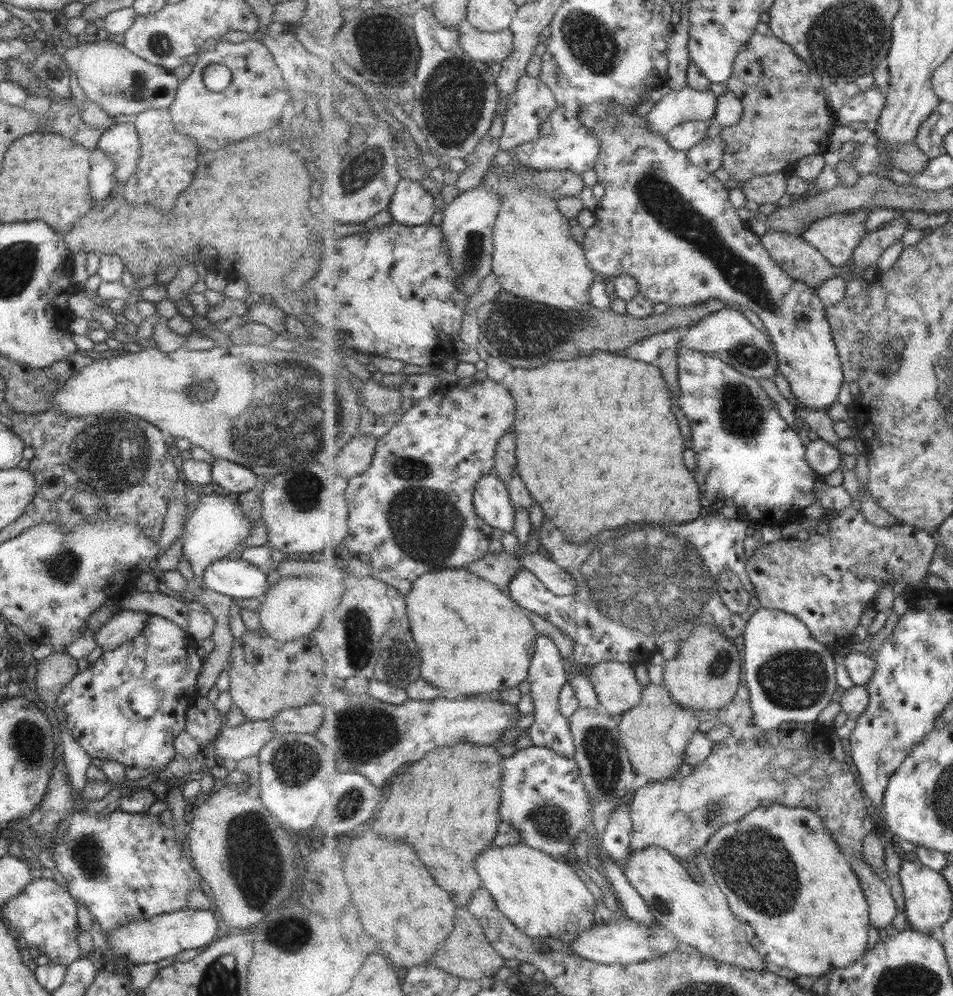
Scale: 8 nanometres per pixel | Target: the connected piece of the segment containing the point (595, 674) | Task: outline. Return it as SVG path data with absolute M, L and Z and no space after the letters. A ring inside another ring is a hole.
M605 661L591 669L588 679L593 683L605 713L618 718L641 702L643 686L635 678L634 665Z

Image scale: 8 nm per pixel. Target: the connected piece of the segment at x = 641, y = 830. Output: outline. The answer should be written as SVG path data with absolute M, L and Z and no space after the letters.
M744 682L738 690L737 696L727 706L718 710L718 717L723 724L730 726L732 735L725 741L716 744L716 750L701 764L694 766L694 770L683 778L661 782L648 782L635 792L631 804L631 819L633 832L631 848L633 851L647 847L666 848L669 852L684 862L692 862L709 839L727 824L741 821L745 814L762 805L785 804L795 807L808 808L818 814L823 826L831 831L834 839L842 849L842 853L851 858L863 858L864 838L871 833L873 824L863 788L859 788L855 774L849 772L851 766L843 761L835 760L832 746L832 729L824 724L802 723L795 729L782 727L775 730L763 730L754 721L754 708L751 706L750 689Z

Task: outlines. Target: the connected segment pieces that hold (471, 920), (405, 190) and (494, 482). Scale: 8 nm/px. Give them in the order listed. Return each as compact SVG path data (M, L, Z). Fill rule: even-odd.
M459 906L454 923L454 931L447 937L443 946L437 949L433 963L445 972L450 972L467 980L497 975L505 964L505 958L489 942L481 923L475 918L475 915L467 908Z
M401 179L390 202L393 220L411 226L429 225L435 214L435 192L410 179Z
M489 474L475 483L474 505L478 515L493 528L513 533L515 510L508 486L497 474Z

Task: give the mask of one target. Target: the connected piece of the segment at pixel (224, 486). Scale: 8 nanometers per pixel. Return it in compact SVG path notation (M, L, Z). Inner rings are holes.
M213 459L210 465L210 477L214 486L228 493L242 494L258 486L259 479L254 472L225 459Z

